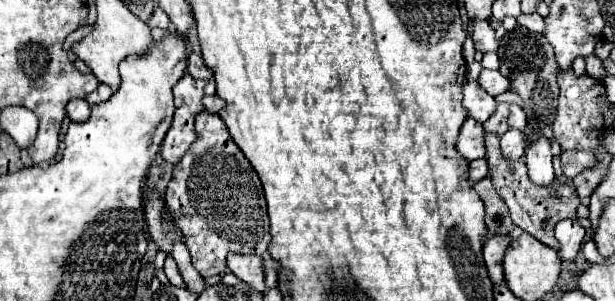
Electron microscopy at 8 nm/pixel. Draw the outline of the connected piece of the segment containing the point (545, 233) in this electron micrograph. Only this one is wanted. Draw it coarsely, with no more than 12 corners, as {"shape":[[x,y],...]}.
{"shape":[[485,132],[489,178],[511,220],[559,248],[557,222],[575,218],[577,192],[567,184],[535,186],[523,162],[499,152]]}

